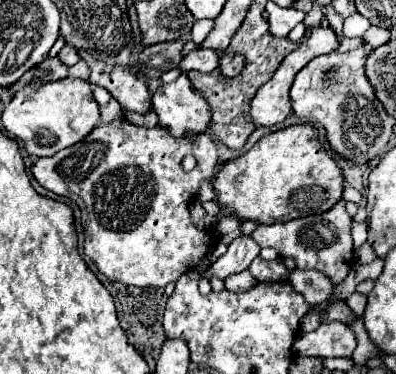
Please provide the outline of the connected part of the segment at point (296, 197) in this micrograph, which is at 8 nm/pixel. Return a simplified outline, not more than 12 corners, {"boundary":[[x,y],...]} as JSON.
{"boundary":[[314,125],[216,175],[218,207],[276,223],[332,209],[344,175]]}

